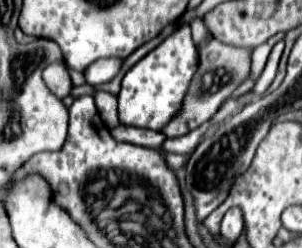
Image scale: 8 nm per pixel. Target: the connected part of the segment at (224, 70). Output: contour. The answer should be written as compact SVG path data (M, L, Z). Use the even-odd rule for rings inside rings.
M201 17L193 19L191 29L193 29L195 47L199 49L199 69L195 71L195 77L191 79L187 97L183 99L183 109L179 109L179 117L175 117L175 121L171 121L171 125L167 125L167 129L161 129L161 133L165 137L185 135L185 133L197 129L201 123L209 121L215 115L217 107L239 87L241 81L245 81L249 77L249 71L251 71L251 49L231 47L231 45L225 45L225 43L213 39L211 33L207 31L207 27L203 25Z

